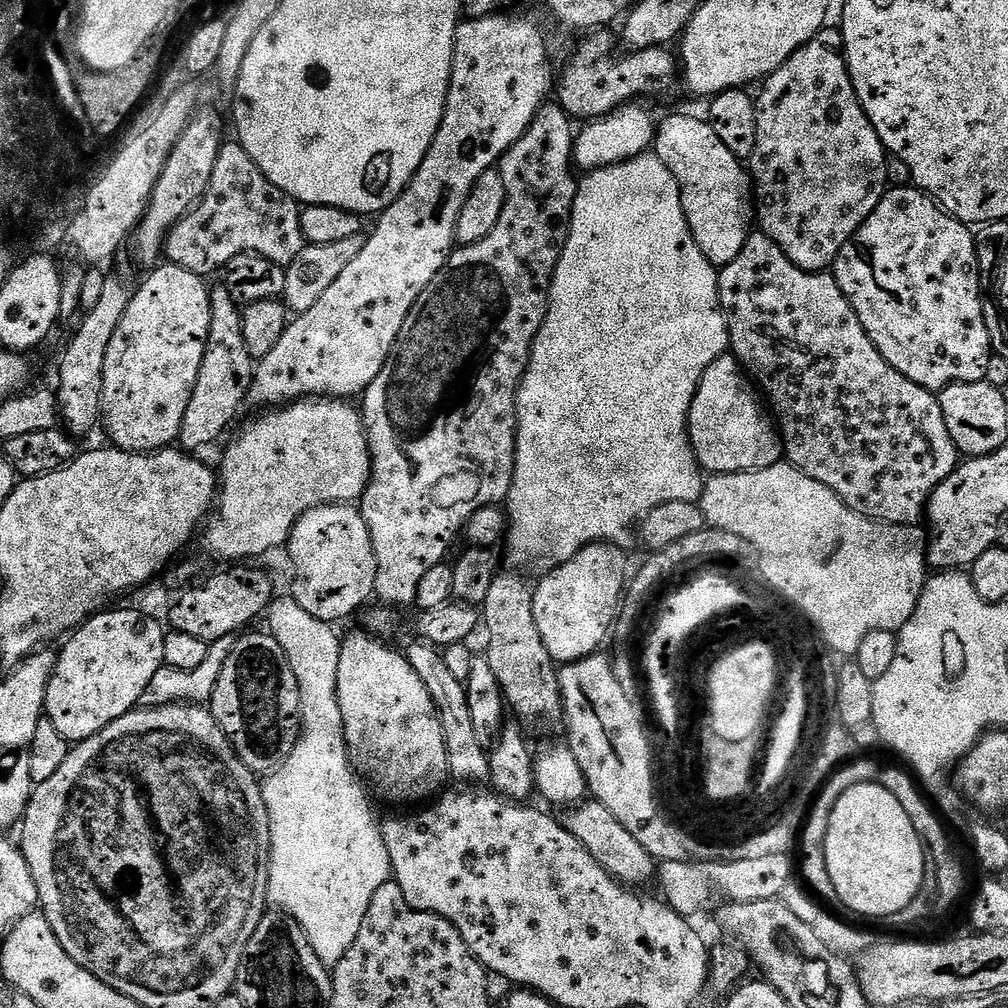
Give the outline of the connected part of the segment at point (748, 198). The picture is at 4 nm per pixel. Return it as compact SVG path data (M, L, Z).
M668 116L659 121L654 137L654 154L674 174L682 198L686 222L698 242L698 250L717 269L726 267L748 241L754 224L754 197L745 165L724 143L707 122L696 116Z

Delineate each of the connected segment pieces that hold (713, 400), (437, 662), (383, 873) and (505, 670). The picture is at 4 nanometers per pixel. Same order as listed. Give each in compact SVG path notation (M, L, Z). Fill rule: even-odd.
M731 354L719 356L706 370L706 374L702 374L702 382L694 394L694 402L688 411L688 437L696 455L696 461L699 462L701 469L708 474L719 474L721 472L757 472L758 470L766 470L770 466L781 463L782 460L782 441L777 425L774 423L773 417L770 415L769 409L766 407L757 385L749 379L744 369L740 367L740 361Z
M427 642L419 643L412 644L406 649L408 664L414 670L414 674L422 678L422 686L426 686L436 712L440 715L449 773L453 777L457 776L460 782L487 781L489 779L489 753L486 751L486 745L478 742L478 737L474 734L474 725L470 718L470 702L466 702L465 681L454 678L454 674L446 667L443 655L433 645Z
M291 594L277 595L273 599L268 606L267 620L270 634L278 642L278 646L282 646L282 650L290 662L290 670L294 670L294 678L298 678L298 686L300 687L300 737L298 742L294 746L290 758L286 758L286 762L281 764L275 772L265 775L260 786L262 798L266 802L266 810L270 818L270 846L272 847L268 859L268 904L273 909L289 912L298 922L298 926L302 926L310 946L314 946L314 954L318 954L318 958L325 966L334 966L338 962L342 962L342 954L346 954L346 950L350 950L350 946L354 946L354 938L358 938L358 930L362 930L362 918L366 918L366 910L370 910L370 898L374 898L378 886L382 886L386 881L393 879L392 863L390 862L390 854L386 850L384 835L380 829L381 821L376 820L375 814L372 813L372 804L368 801L367 794L364 793L365 785L358 779L352 761L348 759L342 710L338 702L338 662L340 661L340 645L342 643L341 633L336 633L337 629L333 625L314 618L314 614L309 614L307 610L302 610L302 606L298 606L298 602Z
M498 574L490 582L482 605L482 628L488 631L486 655L511 711L513 708L520 716L559 717L560 673L538 634L538 622L534 622L533 591L533 585L520 576Z

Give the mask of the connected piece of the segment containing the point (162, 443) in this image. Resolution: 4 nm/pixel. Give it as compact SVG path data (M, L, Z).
M171 262L149 272L133 291L130 306L110 338L110 350L106 350L102 428L124 452L158 452L179 441L182 418L190 406L194 382L198 382L204 341L210 334L212 293L204 285L205 277Z

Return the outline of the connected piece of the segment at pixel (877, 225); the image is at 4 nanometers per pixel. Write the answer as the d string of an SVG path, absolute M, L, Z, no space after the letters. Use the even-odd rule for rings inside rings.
M915 186L889 187L874 214L870 214L846 246L842 246L834 275L870 342L874 342L882 358L886 358L898 374L937 394L951 384L984 379L986 366L990 366L994 353L986 330L984 300L980 296L976 237L969 225L948 215L928 193Z

